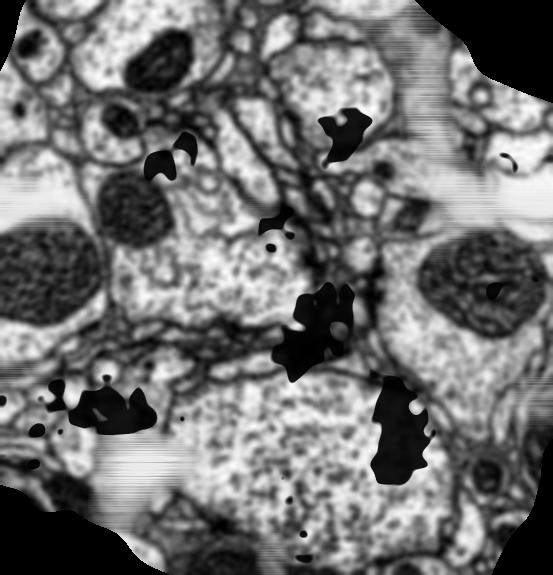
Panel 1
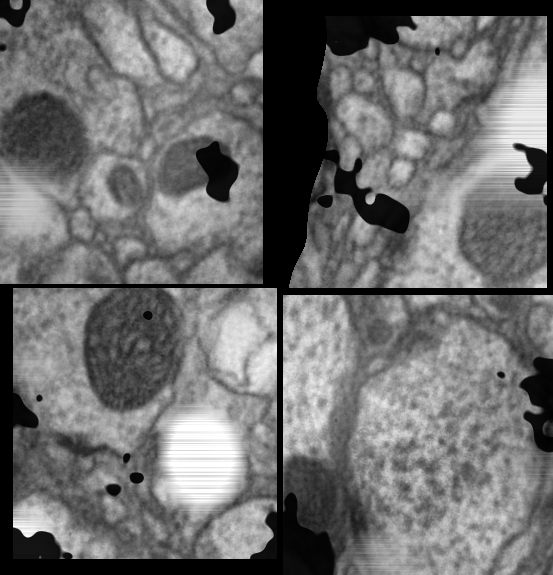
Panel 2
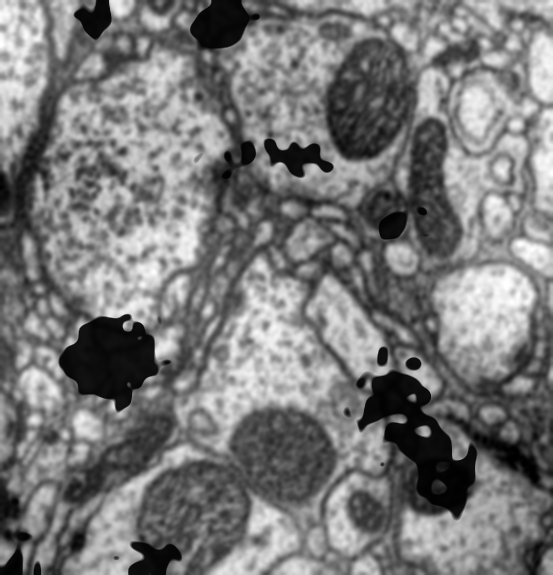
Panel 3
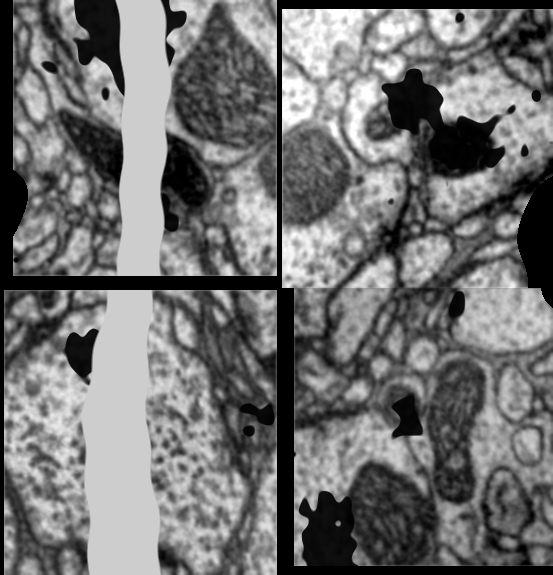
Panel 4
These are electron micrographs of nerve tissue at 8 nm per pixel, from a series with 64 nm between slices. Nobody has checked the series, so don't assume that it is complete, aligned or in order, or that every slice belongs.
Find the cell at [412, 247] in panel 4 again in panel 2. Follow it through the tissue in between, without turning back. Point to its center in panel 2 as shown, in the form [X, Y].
[175, 58]

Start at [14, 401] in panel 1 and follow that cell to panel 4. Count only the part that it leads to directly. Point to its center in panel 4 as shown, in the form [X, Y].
[31, 89]

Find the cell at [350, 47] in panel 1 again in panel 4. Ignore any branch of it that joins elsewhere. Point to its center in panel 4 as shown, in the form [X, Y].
[503, 305]

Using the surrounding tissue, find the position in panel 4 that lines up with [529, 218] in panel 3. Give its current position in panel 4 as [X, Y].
[545, 398]

